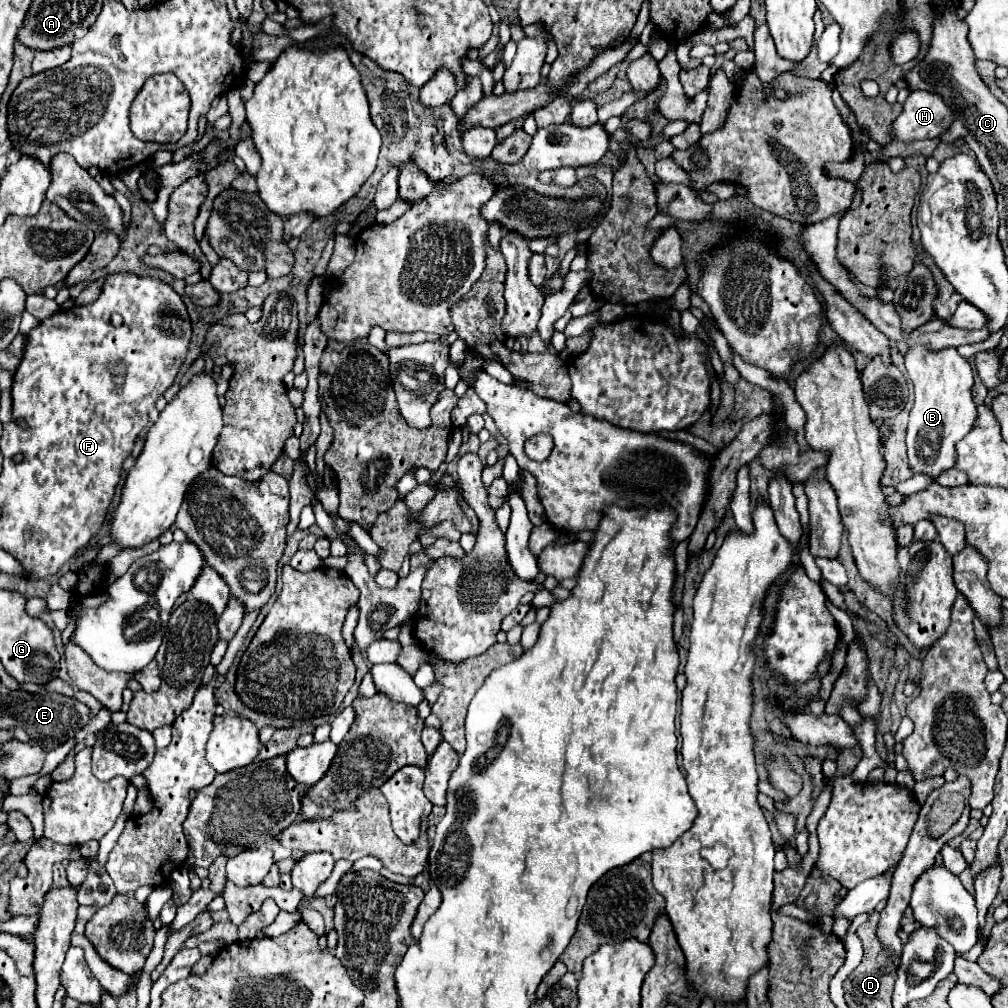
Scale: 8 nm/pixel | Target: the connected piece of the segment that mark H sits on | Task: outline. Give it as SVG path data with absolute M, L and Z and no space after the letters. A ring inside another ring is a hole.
M914 90L902 114L892 122L892 142L916 142L926 138L936 138L952 122L950 108L924 90Z

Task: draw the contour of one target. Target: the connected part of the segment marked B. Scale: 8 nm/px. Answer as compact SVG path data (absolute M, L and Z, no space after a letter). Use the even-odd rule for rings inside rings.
M924 344L906 352L906 370L914 384L914 406L908 422L908 460L912 472L924 472L936 478L942 470L952 468L956 460L956 442L968 434L976 420L976 404L972 400L974 370L956 348L930 350Z

